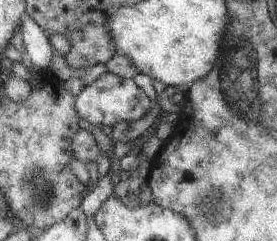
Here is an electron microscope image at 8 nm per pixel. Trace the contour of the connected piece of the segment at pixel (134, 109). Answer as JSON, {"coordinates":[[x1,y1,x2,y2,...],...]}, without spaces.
{"coordinates":[[106,71,100,79,88,84,75,99,76,113,80,119,86,119,93,125,113,125,116,123,132,122,142,119,150,112,153,101,148,95,133,81,132,78,124,79,119,75,114,75]]}

